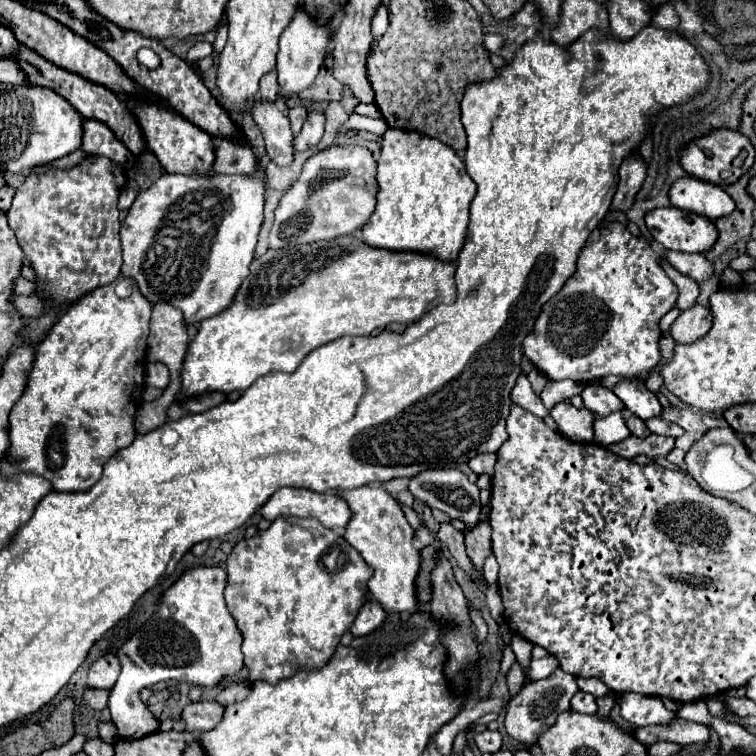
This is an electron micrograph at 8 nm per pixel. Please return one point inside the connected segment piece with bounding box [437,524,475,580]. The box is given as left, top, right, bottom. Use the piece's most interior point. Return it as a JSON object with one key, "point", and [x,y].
{"point":[453,539]}

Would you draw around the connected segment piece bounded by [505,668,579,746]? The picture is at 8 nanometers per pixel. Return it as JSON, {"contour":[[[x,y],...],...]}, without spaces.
{"contour":[[[557,668],[551,676],[547,676],[547,680],[535,680],[531,684],[525,684],[521,692],[515,698],[511,698],[507,706],[507,716],[505,716],[507,734],[517,742],[531,746],[547,728],[551,728],[551,724],[555,724],[559,712],[569,710],[569,702],[577,690],[579,688],[575,676],[563,672],[561,668]]]}

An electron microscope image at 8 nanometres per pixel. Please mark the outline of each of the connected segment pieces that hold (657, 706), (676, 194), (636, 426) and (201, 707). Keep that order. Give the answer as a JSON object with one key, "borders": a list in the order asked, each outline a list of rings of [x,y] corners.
{"borders":[[[[623,694],[621,696],[621,716],[631,722],[635,728],[655,726],[655,724],[671,724],[675,720],[675,712],[667,710],[657,696],[641,696],[641,694]]],[[[693,176],[679,178],[669,190],[669,198],[675,208],[689,210],[711,220],[735,212],[735,202],[721,186],[697,180]]],[[[631,416],[631,418],[627,420],[627,428],[629,428],[631,436],[635,436],[635,438],[643,438],[643,436],[649,436],[649,434],[651,434],[651,432],[645,428],[645,422],[639,420],[637,416]]],[[[195,702],[185,706],[183,710],[183,720],[187,724],[189,732],[207,732],[223,720],[225,706],[219,702]]]]}

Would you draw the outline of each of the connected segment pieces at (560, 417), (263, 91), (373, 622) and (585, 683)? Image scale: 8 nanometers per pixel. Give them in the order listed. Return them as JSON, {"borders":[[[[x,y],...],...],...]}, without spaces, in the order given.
{"borders":[[[[559,402],[551,410],[551,418],[557,424],[557,432],[569,442],[591,444],[593,442],[593,422],[595,416],[587,408],[575,408],[569,402]]],[[[275,70],[273,72],[267,72],[267,76],[263,76],[261,84],[259,84],[259,94],[269,100],[269,102],[275,102],[279,98],[279,82],[277,82],[277,76],[275,76]]],[[[365,602],[361,606],[361,610],[357,612],[355,622],[351,624],[349,632],[355,636],[365,636],[369,632],[373,632],[375,628],[379,628],[385,620],[385,610],[377,604],[377,602]]],[[[579,678],[579,688],[581,688],[583,692],[589,692],[589,694],[597,696],[597,698],[609,694],[607,686],[605,686],[601,680],[597,680],[597,678]]]]}

